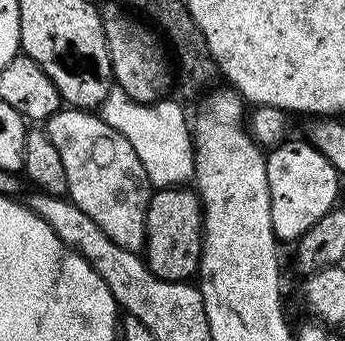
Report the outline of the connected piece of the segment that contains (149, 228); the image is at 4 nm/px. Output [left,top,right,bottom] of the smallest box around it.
[143,187,201,281]

